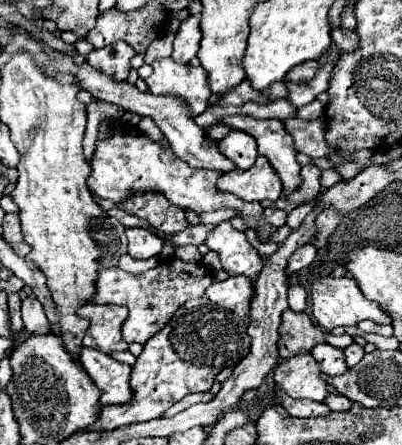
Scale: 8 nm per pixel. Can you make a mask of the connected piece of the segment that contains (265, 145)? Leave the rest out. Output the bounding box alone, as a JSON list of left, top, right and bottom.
[225,117,303,211]

